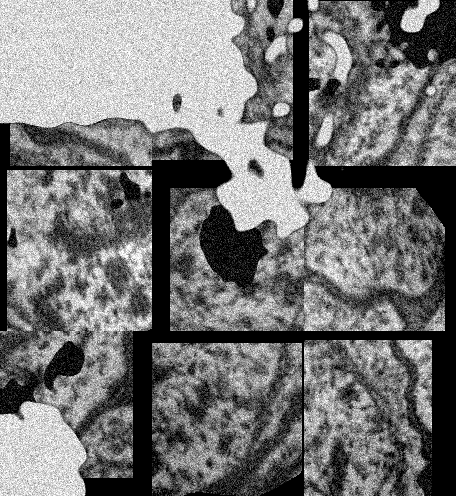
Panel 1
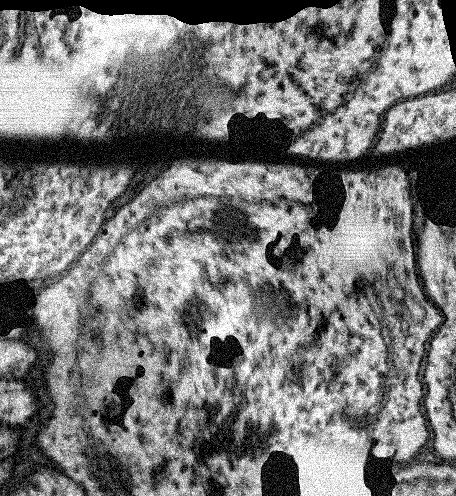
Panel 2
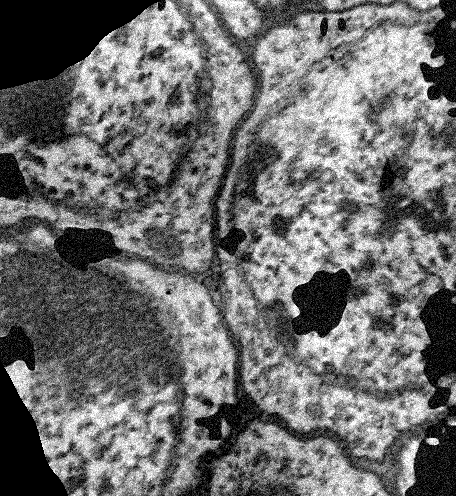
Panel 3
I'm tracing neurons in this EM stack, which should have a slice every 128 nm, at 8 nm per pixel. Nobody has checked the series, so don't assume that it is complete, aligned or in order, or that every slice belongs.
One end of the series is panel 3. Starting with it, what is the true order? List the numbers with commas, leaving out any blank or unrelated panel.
3, 1, 2

